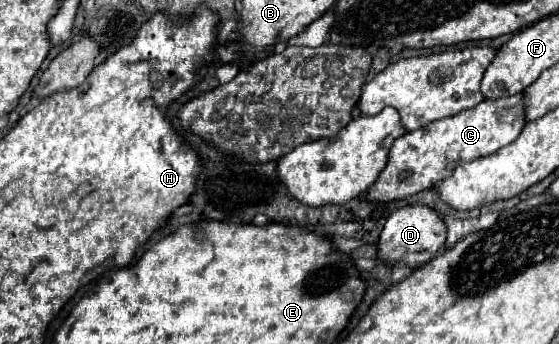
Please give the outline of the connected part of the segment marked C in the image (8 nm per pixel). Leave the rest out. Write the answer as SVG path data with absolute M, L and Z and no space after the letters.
M522 95L502 97L494 101L482 101L480 105L462 111L458 115L438 119L424 129L404 133L392 143L388 163L378 175L376 183L366 191L368 201L396 201L416 195L424 189L438 185L442 179L450 177L454 169L462 163L486 157L512 143L524 127Z

